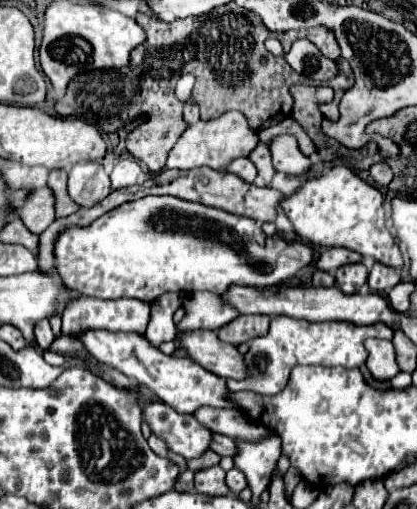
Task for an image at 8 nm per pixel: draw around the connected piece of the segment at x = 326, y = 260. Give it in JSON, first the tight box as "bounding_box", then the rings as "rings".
{"bounding_box":[317,248,363,274],"rings":[[[327,248],[321,252],[321,256],[317,260],[317,268],[333,274],[337,268],[341,268],[345,264],[355,264],[361,260],[363,260],[363,256],[359,256],[357,252],[351,252],[347,248]]]}

